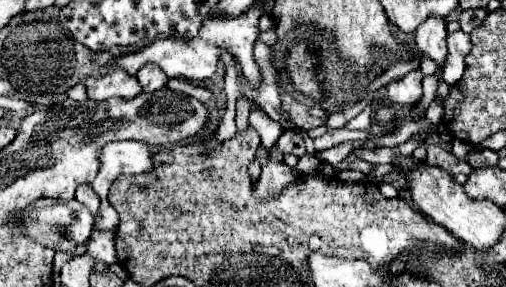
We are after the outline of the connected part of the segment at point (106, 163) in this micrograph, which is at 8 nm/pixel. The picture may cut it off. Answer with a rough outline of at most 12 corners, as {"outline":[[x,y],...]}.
{"outline":[[113,141],[101,149],[101,169],[91,183],[107,201],[111,183],[125,173],[153,171],[147,143]]}

